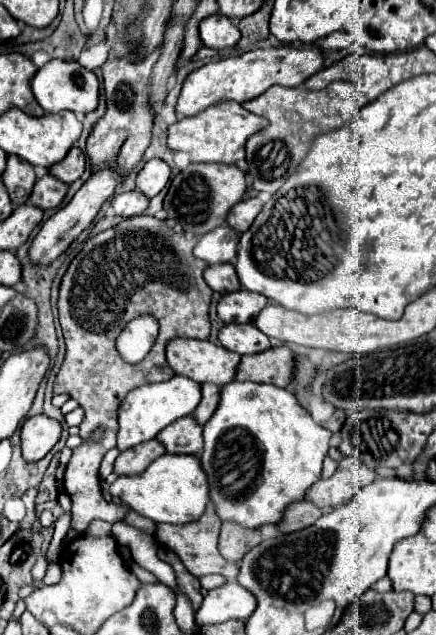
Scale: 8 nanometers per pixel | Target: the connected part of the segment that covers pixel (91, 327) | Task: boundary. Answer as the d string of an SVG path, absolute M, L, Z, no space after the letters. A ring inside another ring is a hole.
M134 216L122 220L118 226L104 230L84 242L82 252L70 262L62 286L60 286L60 298L58 298L58 316L60 326L64 332L66 342L66 356L64 364L60 366L56 380L54 380L54 394L70 394L86 412L84 422L80 424L80 438L82 444L72 450L72 458L66 466L64 474L64 490L72 500L72 530L76 534L84 534L88 524L92 520L104 520L110 524L116 524L126 518L128 506L124 504L108 504L100 490L100 476L98 468L104 458L104 454L112 448L116 448L116 436L118 432L118 406L124 400L124 396L148 382L164 382L174 376L174 370L166 362L166 344L172 338L200 338L206 340L210 336L210 320L208 320L208 308L212 290L204 282L202 272L206 270L206 262L194 258L192 250L196 246L196 238L188 240L182 234L176 234L164 220L156 220L154 216ZM142 314L150 314L158 320L158 338L148 352L148 356L138 364L128 364L122 360L122 356L116 350L116 338L126 328L126 324ZM102 428L102 438L92 440L92 432Z

